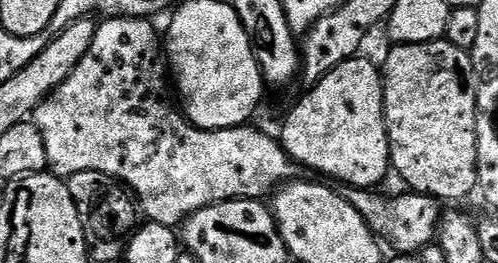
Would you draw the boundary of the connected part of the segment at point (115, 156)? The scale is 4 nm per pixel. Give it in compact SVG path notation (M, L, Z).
M116 16L102 21L95 30L95 37L81 62L77 62L75 69L65 78L65 82L60 88L55 89L33 113L33 123L39 127L41 138L45 140L45 154L49 171L52 176L66 178L78 172L104 172L115 180L122 180L132 192L135 199L139 201L142 215L152 224L170 224L172 226L182 225L188 216L193 215L197 210L205 206L220 204L226 200L258 200L274 193L284 182L290 181L291 176L297 171L296 165L290 156L283 149L282 143L271 136L266 136L263 132L258 132L252 126L240 126L237 128L216 128L214 130L204 130L196 128L191 121L183 115L182 111L174 103L167 101L167 88L169 92L169 80L165 75L165 56L161 51L161 36L155 33L155 28L150 19L136 18L133 16Z

